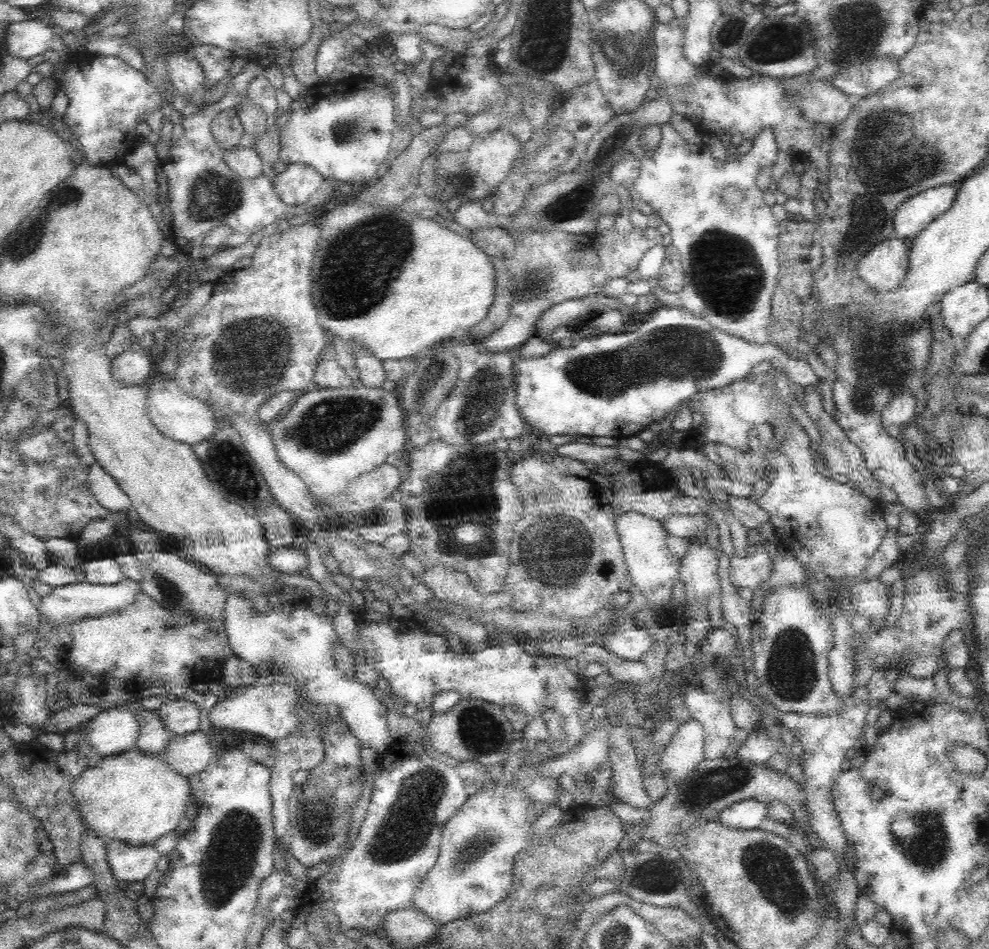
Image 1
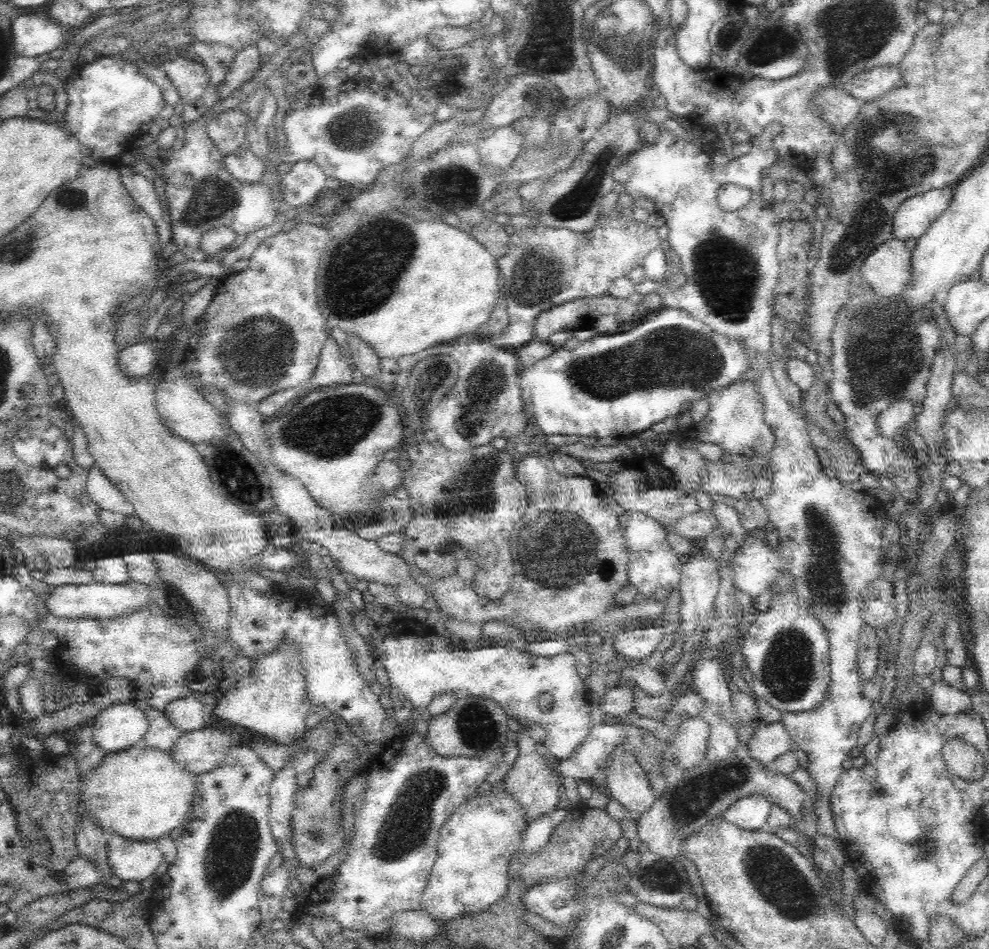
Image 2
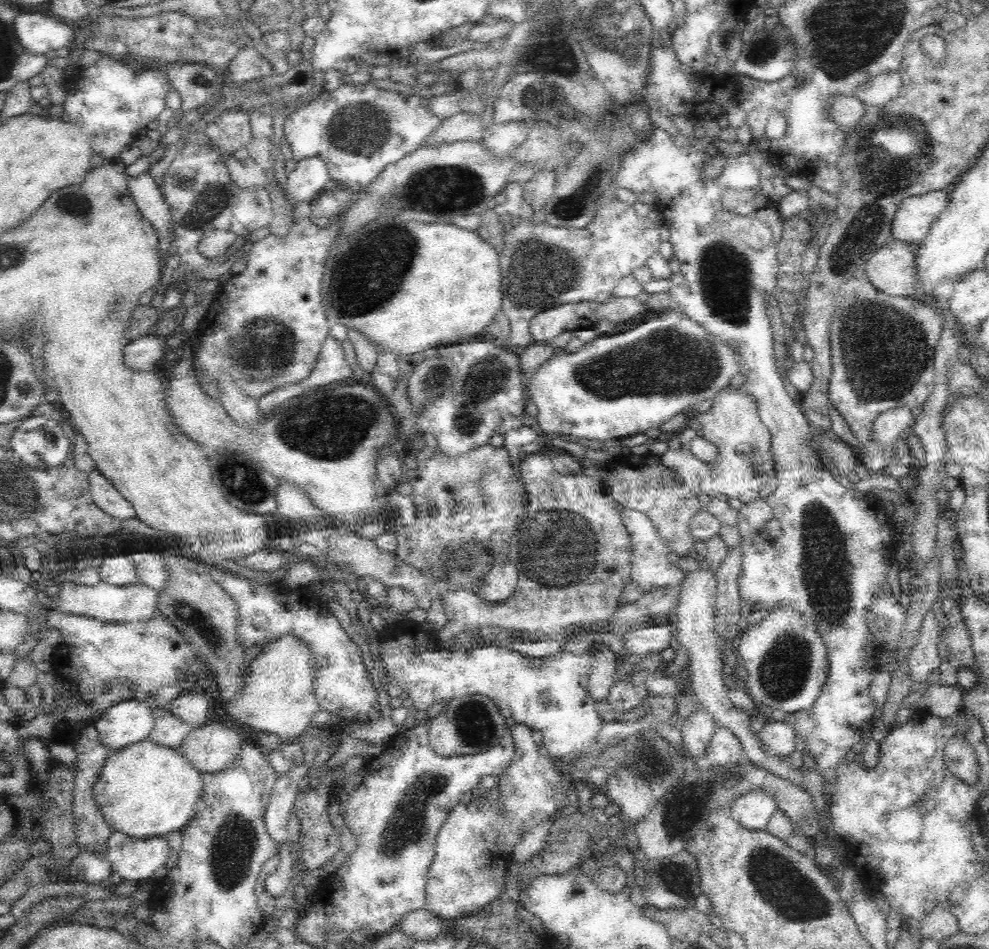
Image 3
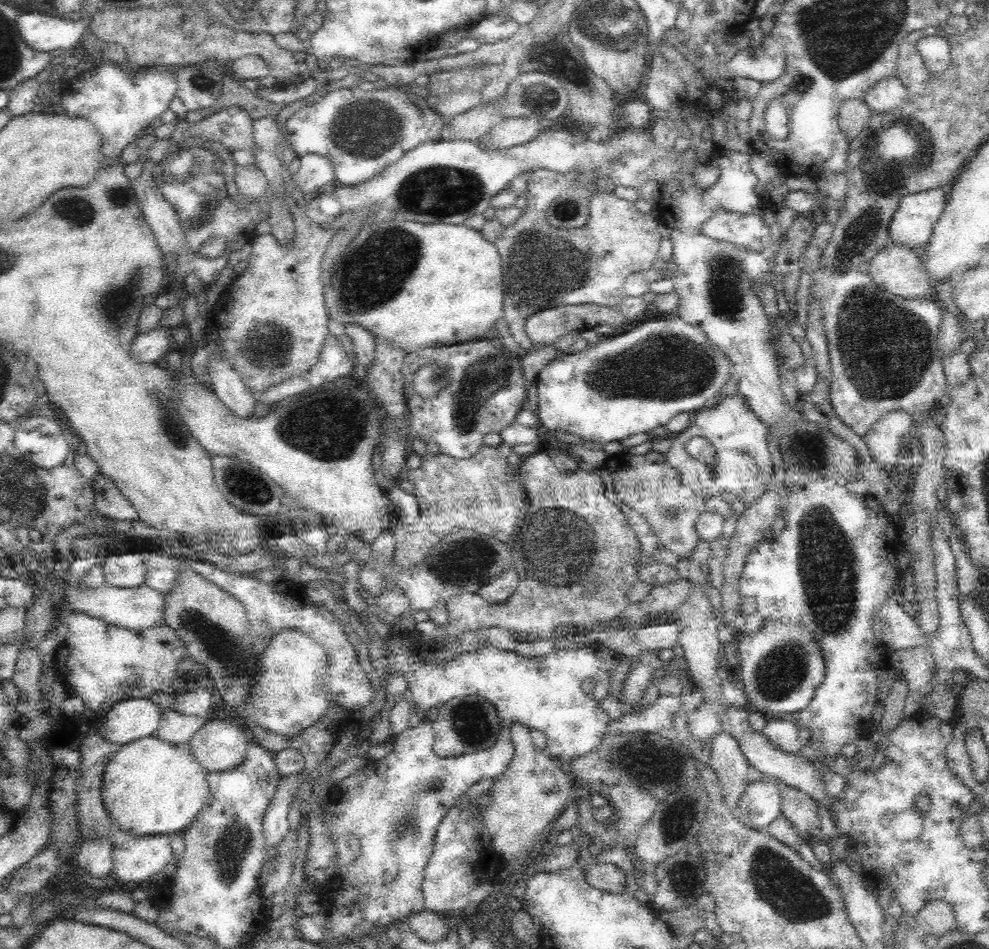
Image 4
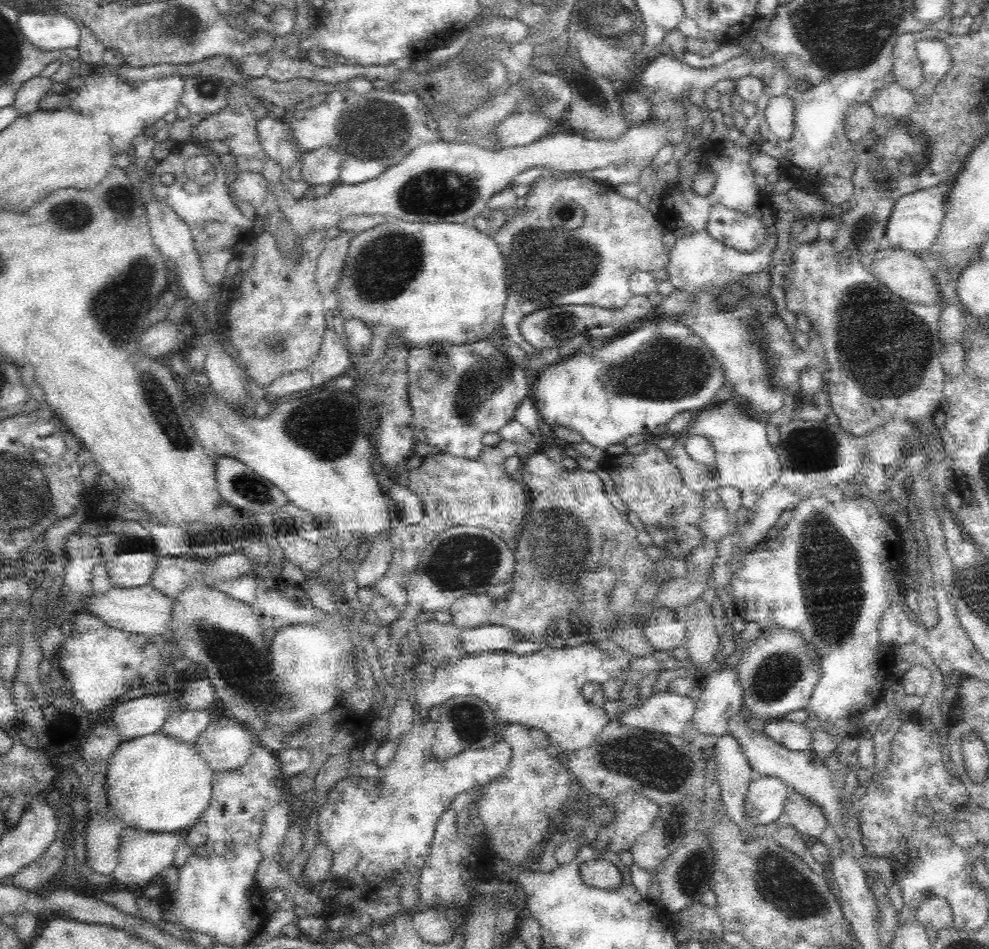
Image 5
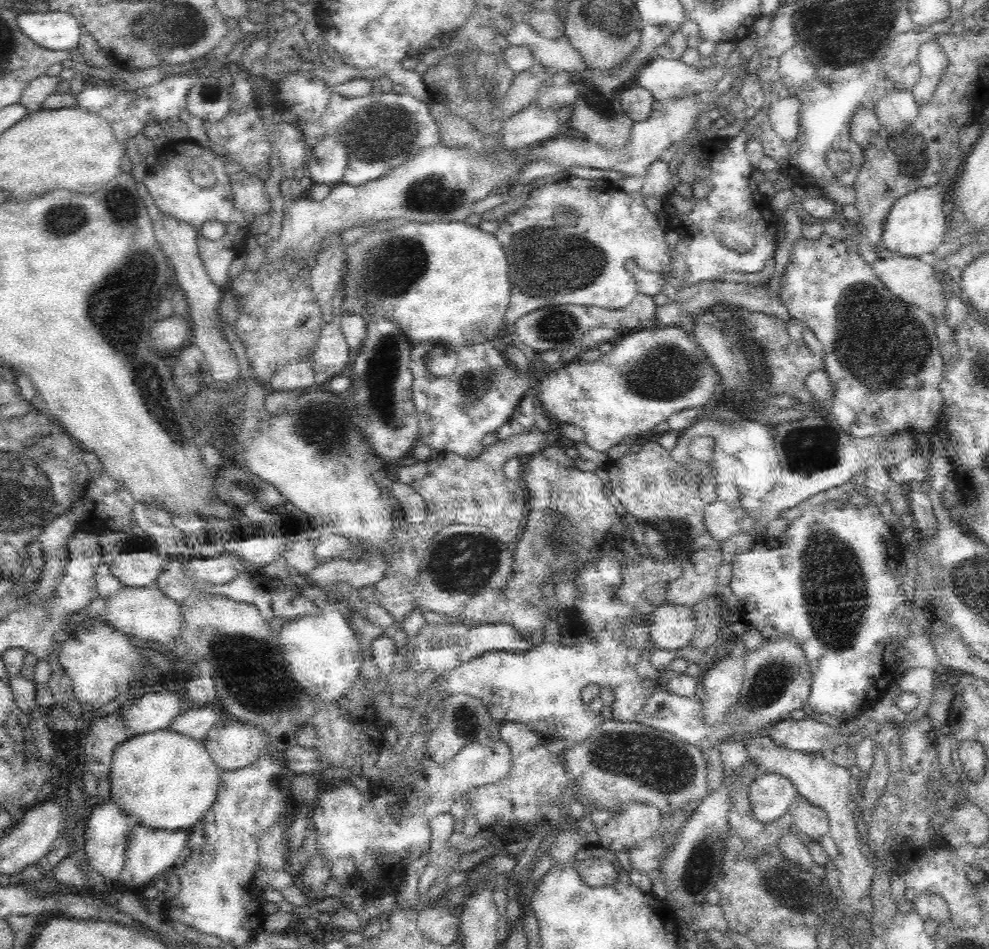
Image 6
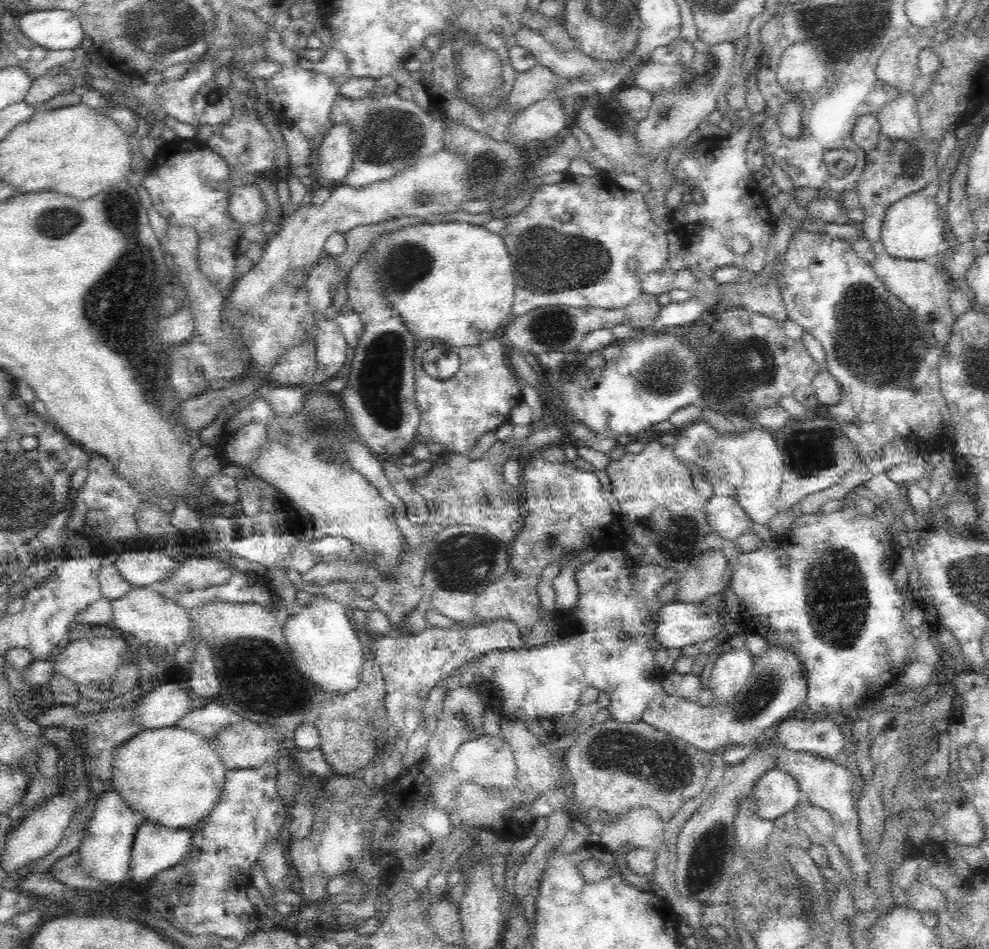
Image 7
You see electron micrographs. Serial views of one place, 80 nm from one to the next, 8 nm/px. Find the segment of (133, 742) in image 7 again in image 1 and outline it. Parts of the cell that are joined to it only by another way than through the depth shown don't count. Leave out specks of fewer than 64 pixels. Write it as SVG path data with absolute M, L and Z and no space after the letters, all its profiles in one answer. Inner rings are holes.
M138 748L118 755L106 756L72 780L72 802L88 827L88 831L106 840L120 840L132 846L152 845L158 838L173 832L184 818L190 804L189 777L174 771L162 757L152 757Z

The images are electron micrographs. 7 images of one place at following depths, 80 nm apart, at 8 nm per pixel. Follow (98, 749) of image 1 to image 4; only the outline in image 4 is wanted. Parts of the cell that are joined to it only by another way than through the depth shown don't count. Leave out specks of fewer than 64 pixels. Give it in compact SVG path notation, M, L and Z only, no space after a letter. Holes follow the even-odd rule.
M154 697L123 699L106 712L97 729L114 745L130 744L154 735L162 708Z

